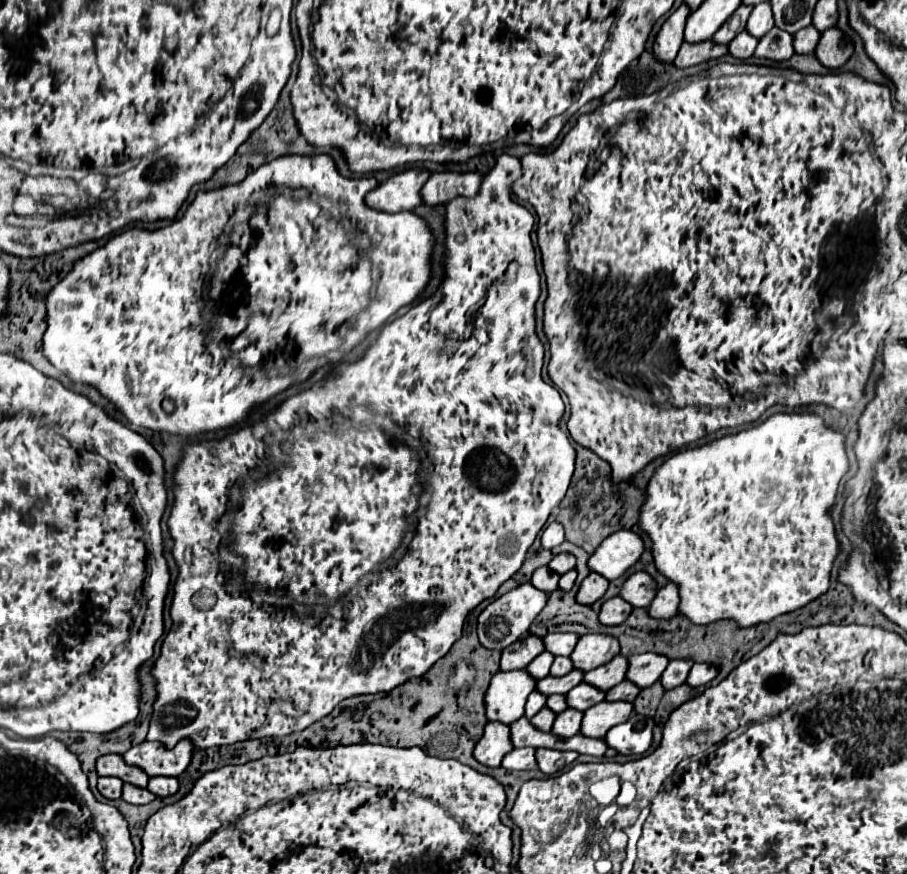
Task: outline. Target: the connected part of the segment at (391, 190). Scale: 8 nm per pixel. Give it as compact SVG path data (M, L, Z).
M406 169L394 173L386 183L366 195L366 203L370 207L378 207L378 211L398 213L398 211L412 211L424 203L420 191L422 185L428 181L428 169Z

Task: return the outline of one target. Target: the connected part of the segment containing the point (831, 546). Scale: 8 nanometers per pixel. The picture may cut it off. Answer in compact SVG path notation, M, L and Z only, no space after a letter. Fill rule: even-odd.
M776 413L762 421L758 427L744 429L734 435L710 441L702 447L678 451L666 459L666 463L652 475L648 483L648 495L640 513L640 527L652 539L652 553L658 571L662 571L670 581L680 587L680 613L686 615L696 625L706 625L718 619L734 619L740 627L750 627L756 623L766 623L782 613L804 607L808 601L826 593L832 561L838 553L838 541L834 535L834 523L828 515L828 509L834 505L838 481L848 471L848 459L844 451L844 437L824 425L816 415L798 415L798 413Z

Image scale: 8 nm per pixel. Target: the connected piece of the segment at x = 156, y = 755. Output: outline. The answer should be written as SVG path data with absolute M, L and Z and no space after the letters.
M182 739L172 749L162 747L162 743L142 741L134 745L130 751L126 751L124 761L128 765L136 765L144 769L150 777L156 775L178 777L190 765L192 753L194 753L194 745L190 743L190 739Z

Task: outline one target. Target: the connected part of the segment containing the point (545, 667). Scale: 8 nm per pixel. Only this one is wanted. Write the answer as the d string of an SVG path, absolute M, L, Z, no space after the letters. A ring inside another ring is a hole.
M544 651L544 653L540 653L540 655L528 665L528 673L530 673L532 677L536 677L536 679L542 679L542 677L548 675L552 661L554 661L554 657L552 657L548 651Z

